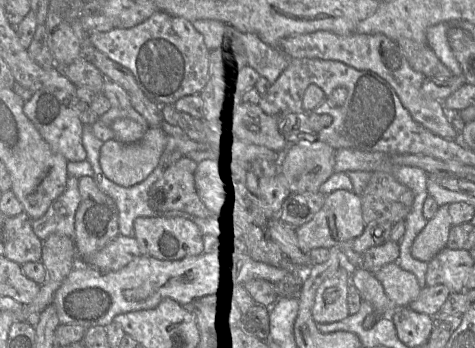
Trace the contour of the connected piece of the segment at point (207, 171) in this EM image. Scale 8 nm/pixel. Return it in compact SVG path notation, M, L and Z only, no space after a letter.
M214 160L197 164L194 181L200 199L212 214L221 212L235 197L232 179Z

